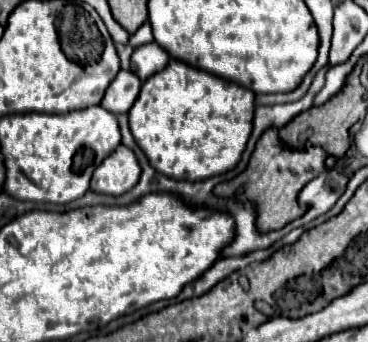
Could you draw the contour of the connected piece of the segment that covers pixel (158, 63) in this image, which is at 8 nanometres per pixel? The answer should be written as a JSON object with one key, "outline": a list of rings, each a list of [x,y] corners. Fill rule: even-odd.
{"outline":[[[151,42],[147,46],[135,48],[135,52],[131,56],[131,68],[129,70],[141,82],[145,82],[147,78],[151,78],[159,70],[163,70],[167,64],[169,64],[169,54],[163,54],[163,48],[159,48],[155,42]]]}

